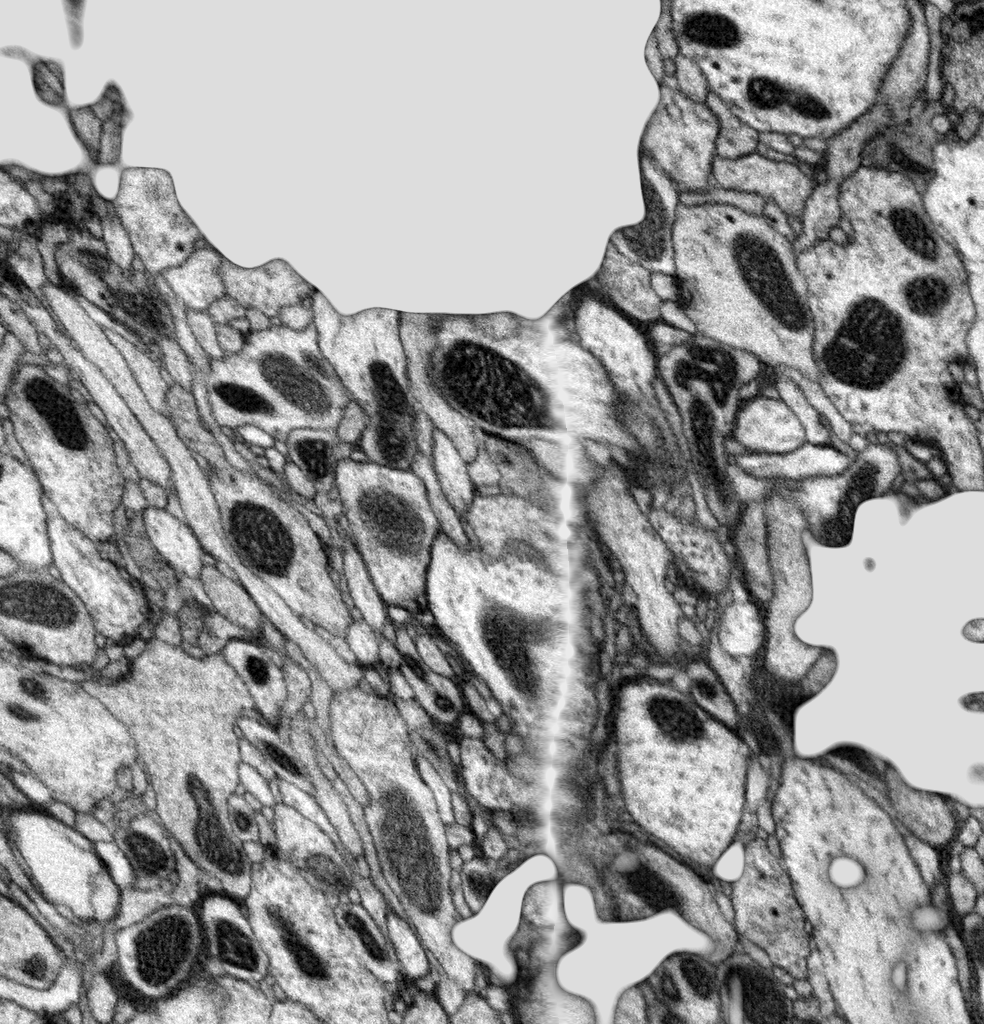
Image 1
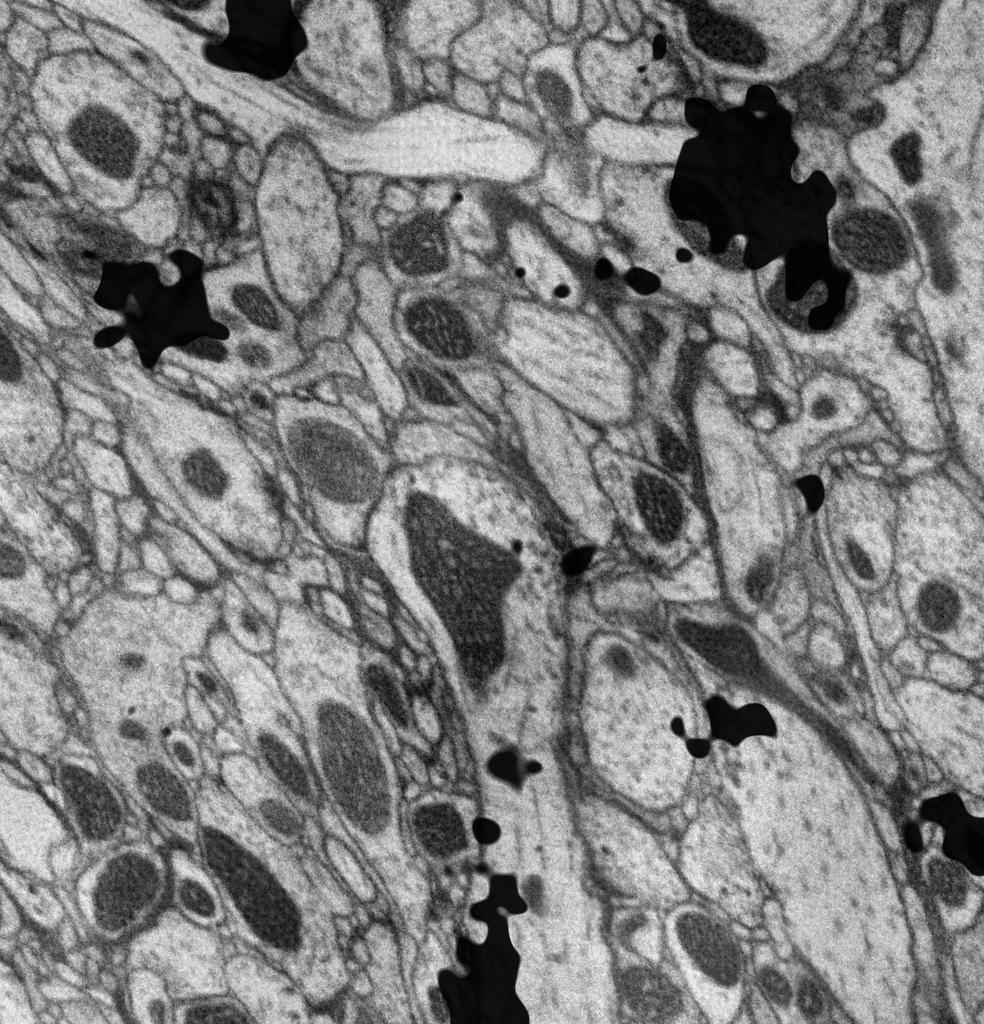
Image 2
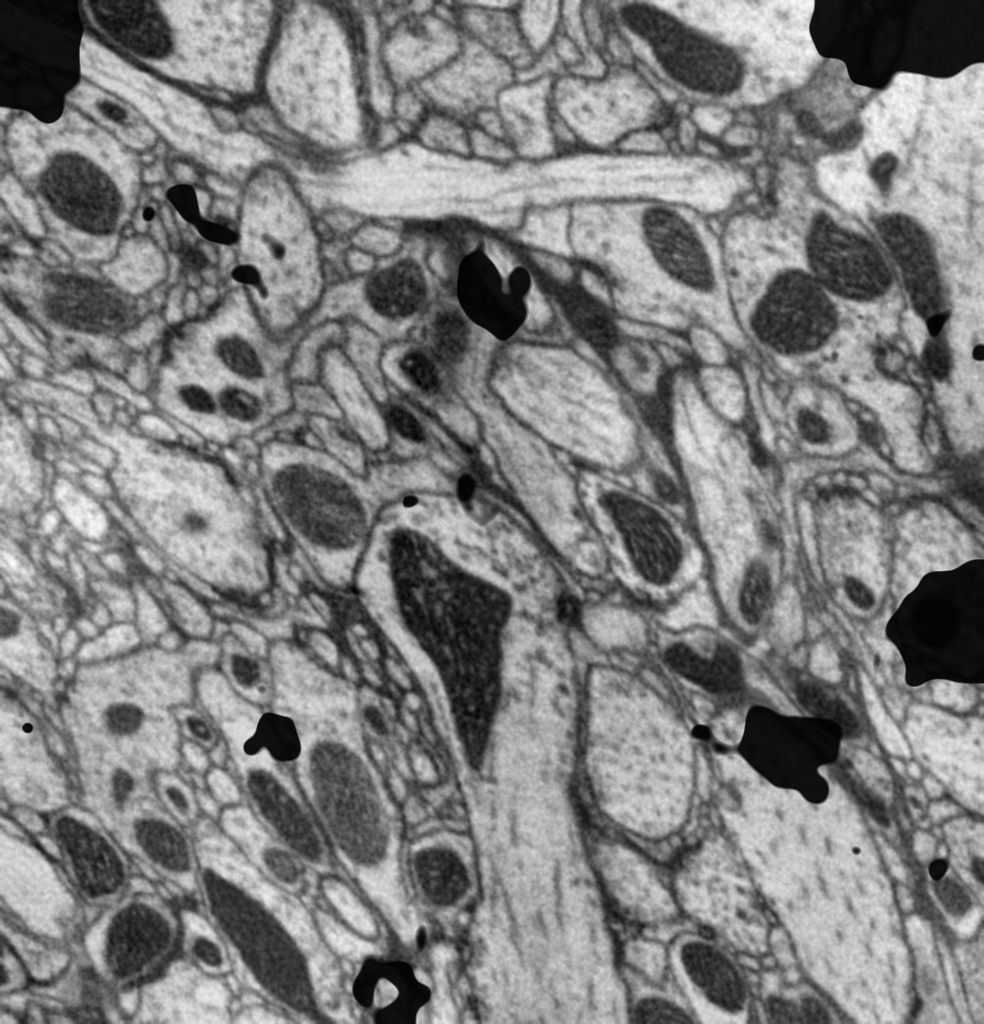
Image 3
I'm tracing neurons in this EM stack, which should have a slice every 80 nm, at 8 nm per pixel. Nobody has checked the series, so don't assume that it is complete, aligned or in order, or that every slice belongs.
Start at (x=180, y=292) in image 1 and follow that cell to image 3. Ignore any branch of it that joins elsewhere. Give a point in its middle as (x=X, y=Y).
(x=141, y=266)

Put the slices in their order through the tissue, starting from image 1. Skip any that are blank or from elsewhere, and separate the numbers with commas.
1, 2, 3

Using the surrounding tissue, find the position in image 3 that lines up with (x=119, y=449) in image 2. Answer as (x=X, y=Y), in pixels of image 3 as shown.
(x=107, y=502)

